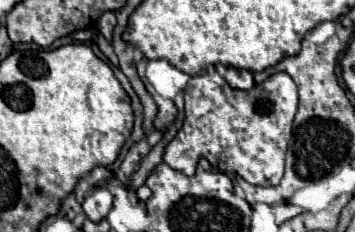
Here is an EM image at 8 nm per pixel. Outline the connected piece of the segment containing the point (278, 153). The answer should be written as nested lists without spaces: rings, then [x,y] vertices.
[[[217,71],[191,77],[185,89],[185,123],[167,145],[163,161],[193,175],[201,157],[221,173],[235,173],[251,185],[271,187],[283,177],[285,149],[297,113],[297,85],[287,73],[275,73],[249,91],[231,89]]]

